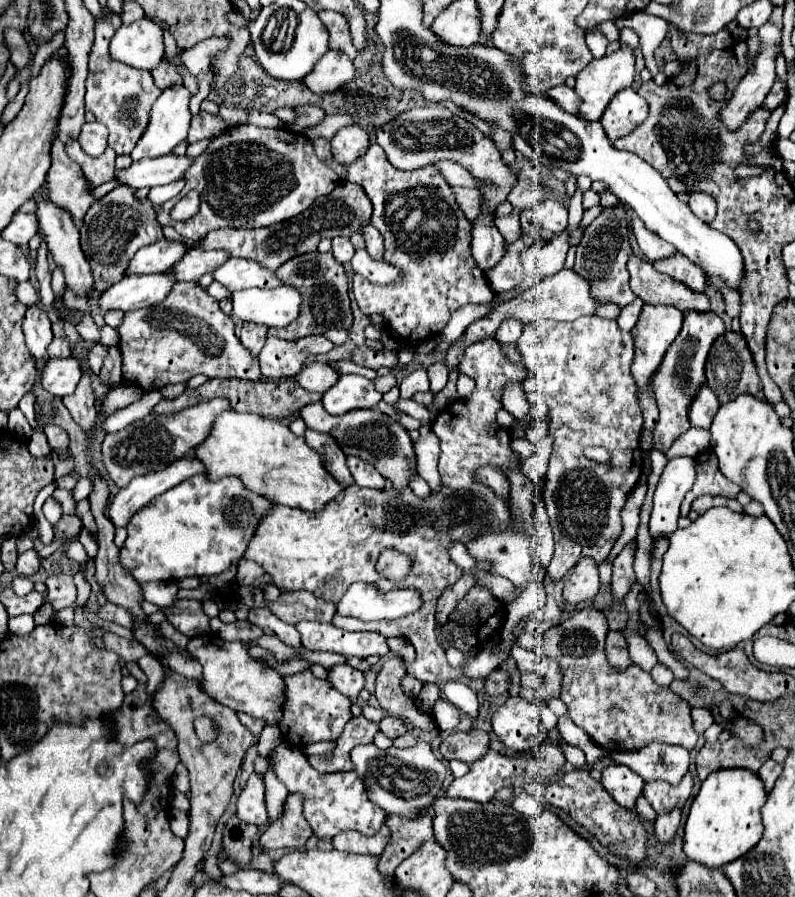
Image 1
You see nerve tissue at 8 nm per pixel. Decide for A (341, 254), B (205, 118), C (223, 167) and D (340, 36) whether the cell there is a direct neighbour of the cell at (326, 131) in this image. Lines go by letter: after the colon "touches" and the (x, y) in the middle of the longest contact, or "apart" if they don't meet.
A: apart
B: apart
C: touches (307, 136)
D: apart

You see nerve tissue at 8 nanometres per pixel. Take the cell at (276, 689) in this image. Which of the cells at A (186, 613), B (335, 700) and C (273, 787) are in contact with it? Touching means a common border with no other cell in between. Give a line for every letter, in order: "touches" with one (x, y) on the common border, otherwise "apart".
A: touches (200, 634)
B: touches (284, 701)
C: apart

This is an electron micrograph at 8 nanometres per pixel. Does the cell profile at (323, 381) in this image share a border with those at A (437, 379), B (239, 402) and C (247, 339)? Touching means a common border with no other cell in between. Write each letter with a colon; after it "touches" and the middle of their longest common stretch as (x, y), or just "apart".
A: apart
B: touches (306, 388)
C: apart

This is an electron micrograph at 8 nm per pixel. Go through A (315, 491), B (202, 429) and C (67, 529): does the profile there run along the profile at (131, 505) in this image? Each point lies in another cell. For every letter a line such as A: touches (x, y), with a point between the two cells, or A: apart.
A: touches (200, 460)
B: touches (156, 470)
C: apart

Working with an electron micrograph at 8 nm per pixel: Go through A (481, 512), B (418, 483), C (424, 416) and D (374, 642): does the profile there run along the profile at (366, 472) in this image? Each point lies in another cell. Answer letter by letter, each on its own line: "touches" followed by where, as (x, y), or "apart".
A: touches (368, 487)
B: apart
C: apart
D: apart

